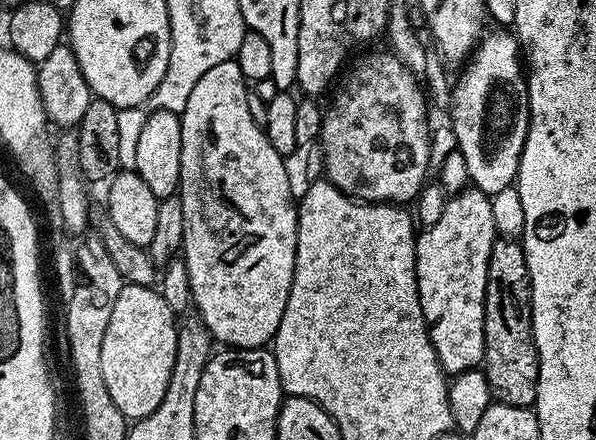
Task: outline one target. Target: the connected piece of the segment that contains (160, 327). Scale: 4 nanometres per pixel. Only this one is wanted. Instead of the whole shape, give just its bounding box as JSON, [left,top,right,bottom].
[102,283,177,421]

